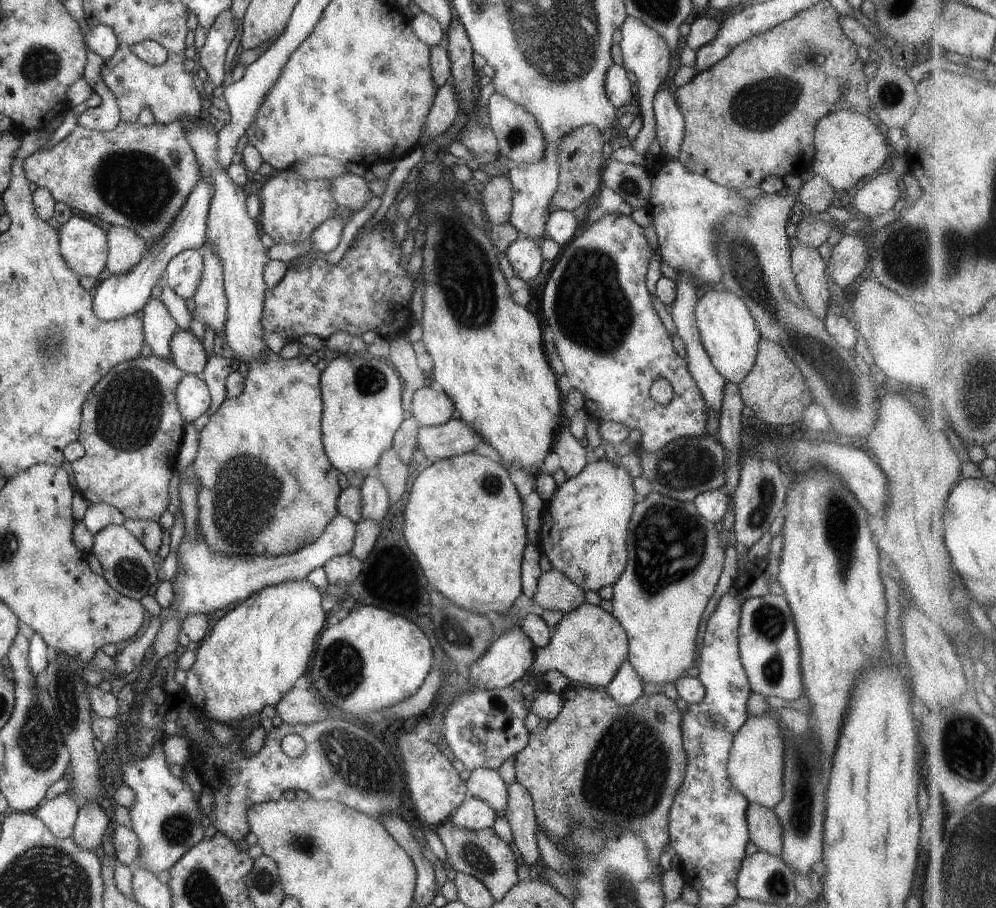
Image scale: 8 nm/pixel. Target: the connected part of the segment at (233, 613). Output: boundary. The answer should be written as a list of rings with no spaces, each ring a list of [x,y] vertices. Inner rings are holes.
[[[302,579],[301,581],[286,581],[279,585],[270,585],[263,588],[254,594],[251,594],[248,598],[240,601],[240,604],[236,608],[232,608],[225,616],[222,616],[214,626],[210,628],[210,633],[202,641],[196,652],[196,661],[192,664],[192,667],[187,671],[186,684],[183,685],[183,690],[190,695],[191,700],[196,707],[201,709],[210,719],[220,722],[220,724],[230,725],[236,723],[242,719],[248,719],[253,715],[258,715],[262,712],[266,706],[276,706],[280,699],[289,691],[294,688],[294,682],[306,672],[308,668],[308,662],[313,657],[314,644],[316,644],[316,636],[318,632],[322,630],[324,621],[327,617],[326,610],[323,609],[321,604],[322,597],[318,589],[308,580]]]

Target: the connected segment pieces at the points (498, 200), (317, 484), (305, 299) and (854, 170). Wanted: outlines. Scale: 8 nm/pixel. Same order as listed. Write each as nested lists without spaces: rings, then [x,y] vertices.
[[[508,175],[491,176],[480,197],[483,209],[494,223],[508,223],[513,209],[513,186]]]
[[[267,350],[260,361],[257,363],[253,361],[245,369],[247,370],[247,376],[242,394],[231,399],[226,397],[218,410],[209,418],[209,422],[199,432],[199,449],[193,462],[195,473],[199,478],[197,528],[213,553],[235,557],[244,555],[289,555],[312,544],[324,532],[330,521],[340,514],[337,506],[342,490],[340,484],[338,484],[340,471],[330,462],[323,445],[321,433],[321,414],[323,411],[320,384],[321,370],[308,359],[308,351],[306,350],[291,359],[284,359],[279,354]]]
[[[382,222],[372,230],[364,232],[363,227],[359,229],[358,234],[361,235],[337,264],[316,257],[310,262],[290,265],[284,278],[265,292],[261,320],[264,330],[268,333],[277,332],[280,336],[294,340],[303,340],[309,335],[316,335],[326,340],[338,331],[360,337],[364,332],[373,330],[378,336],[390,340],[406,333],[414,321],[410,305],[415,290],[415,280],[410,277],[407,269],[410,255],[401,254],[401,245],[395,243],[393,227],[389,229],[382,227],[381,224]]]
[[[848,107],[827,114],[817,122],[814,144],[812,170],[840,191],[852,188],[860,178],[876,172],[890,156],[882,128],[876,127],[867,115],[851,111]]]

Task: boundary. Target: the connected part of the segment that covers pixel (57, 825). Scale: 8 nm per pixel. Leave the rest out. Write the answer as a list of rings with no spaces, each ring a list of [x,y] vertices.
[[[68,792],[60,793],[52,800],[44,800],[35,810],[42,822],[59,839],[72,836],[73,828],[79,813],[77,800]]]

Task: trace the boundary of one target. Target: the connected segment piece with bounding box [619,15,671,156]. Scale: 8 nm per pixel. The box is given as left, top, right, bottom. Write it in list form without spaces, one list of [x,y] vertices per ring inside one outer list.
[[[628,15],[621,24],[622,39],[619,42],[623,52],[623,67],[626,70],[634,72],[637,81],[635,85],[635,94],[637,104],[641,111],[643,125],[640,128],[636,138],[631,142],[631,147],[644,156],[649,156],[648,148],[652,140],[657,137],[655,127],[655,112],[653,102],[658,88],[666,80],[666,74],[670,70],[671,48],[669,44],[654,30],[650,25],[643,23],[639,18]]]

